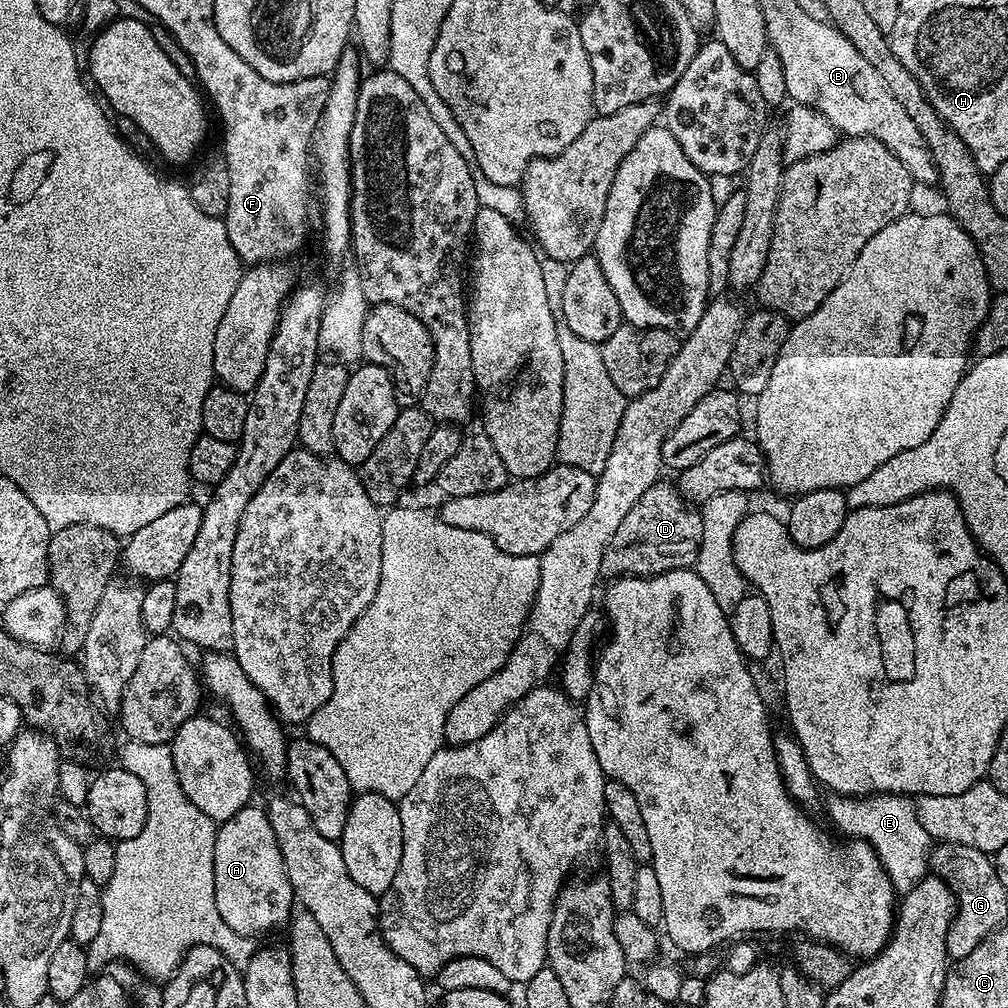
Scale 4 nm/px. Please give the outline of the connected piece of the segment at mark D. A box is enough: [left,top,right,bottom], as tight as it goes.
[601,480,702,578]

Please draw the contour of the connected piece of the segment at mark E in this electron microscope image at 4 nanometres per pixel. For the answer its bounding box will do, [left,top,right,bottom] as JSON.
[822,794,934,894]

